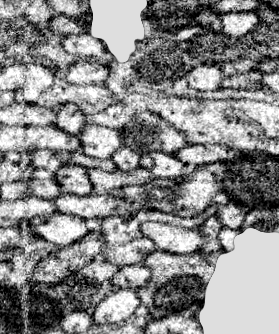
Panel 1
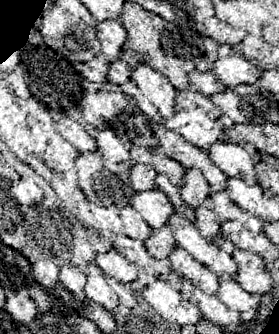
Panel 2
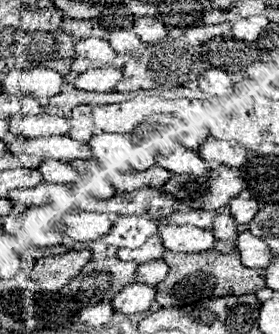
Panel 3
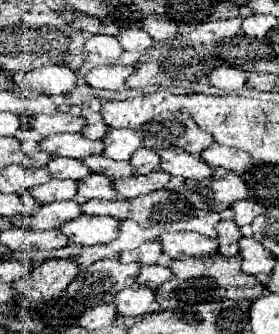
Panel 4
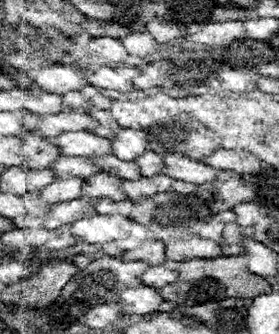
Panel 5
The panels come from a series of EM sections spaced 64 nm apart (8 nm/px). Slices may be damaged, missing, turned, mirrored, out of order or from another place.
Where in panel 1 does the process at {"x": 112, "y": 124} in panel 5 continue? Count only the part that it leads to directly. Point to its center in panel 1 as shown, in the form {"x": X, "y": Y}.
{"x": 71, "y": 119}

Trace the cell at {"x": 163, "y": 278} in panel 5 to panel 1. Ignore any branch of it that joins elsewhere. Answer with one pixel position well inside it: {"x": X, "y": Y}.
{"x": 133, "y": 277}

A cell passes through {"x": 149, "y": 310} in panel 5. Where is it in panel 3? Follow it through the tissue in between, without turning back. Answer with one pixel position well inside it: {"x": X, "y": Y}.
{"x": 134, "y": 298}

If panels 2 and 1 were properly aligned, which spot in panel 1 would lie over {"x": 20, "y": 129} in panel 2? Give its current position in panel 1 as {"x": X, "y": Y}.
{"x": 260, "y": 121}

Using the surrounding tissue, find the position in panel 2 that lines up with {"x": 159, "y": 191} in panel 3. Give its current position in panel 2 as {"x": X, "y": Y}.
{"x": 144, "y": 136}

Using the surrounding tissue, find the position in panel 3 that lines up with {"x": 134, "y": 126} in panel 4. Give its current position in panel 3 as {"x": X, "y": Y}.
{"x": 130, "y": 130}

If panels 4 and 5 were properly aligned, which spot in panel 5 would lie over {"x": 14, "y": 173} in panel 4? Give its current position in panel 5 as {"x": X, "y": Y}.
{"x": 15, "y": 174}

